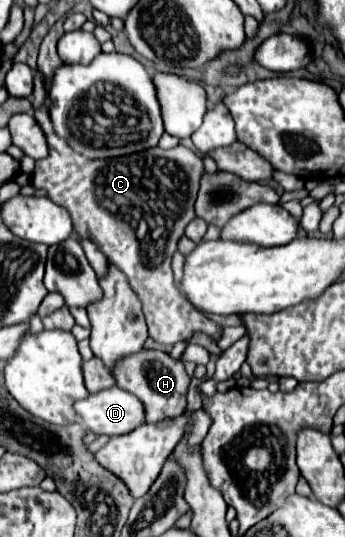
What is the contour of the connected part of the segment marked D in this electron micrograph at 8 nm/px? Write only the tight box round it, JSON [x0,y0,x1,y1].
[73,386,143,436]

